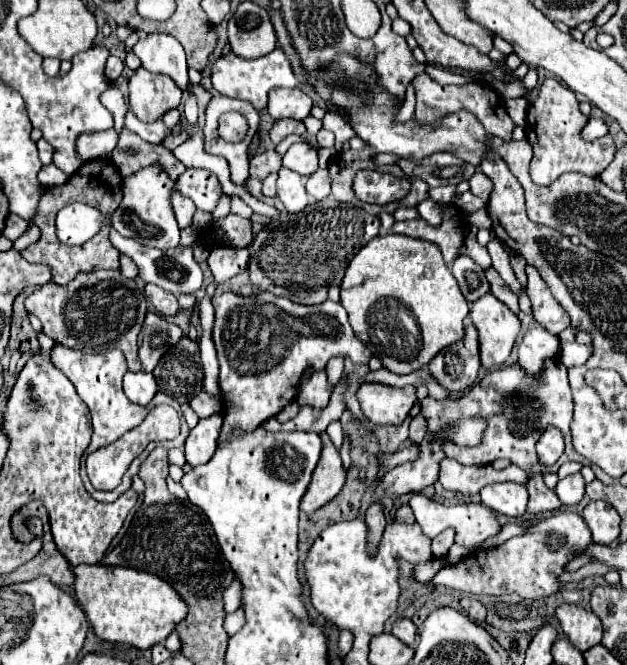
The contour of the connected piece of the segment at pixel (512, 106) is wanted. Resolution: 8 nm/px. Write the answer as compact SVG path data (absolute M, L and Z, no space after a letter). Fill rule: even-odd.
M524 98L508 100L508 102L506 102L506 110L508 110L508 116L510 116L518 126L524 126L524 122L526 122L526 110L528 110L528 102L526 102Z

